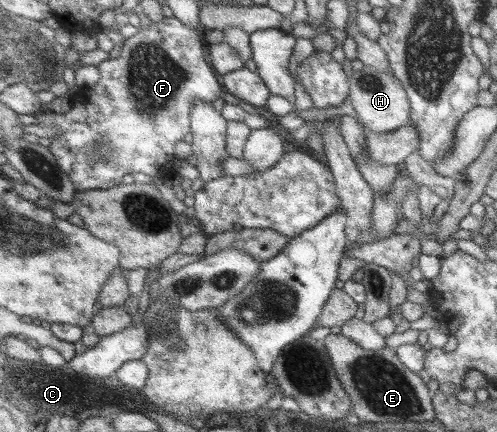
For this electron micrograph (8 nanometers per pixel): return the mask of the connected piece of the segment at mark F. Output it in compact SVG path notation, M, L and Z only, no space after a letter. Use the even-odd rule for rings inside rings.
M164 17L157 23L150 23L147 27L140 28L134 36L127 38L121 46L122 52L120 52L118 58L104 60L104 62L98 64L97 68L100 73L100 79L93 88L90 87L88 94L80 94L78 92L78 96L73 97L72 107L68 112L56 114L55 112L43 109L43 111L36 114L38 121L35 124L42 124L42 126L52 124L52 126L58 126L62 130L62 135L58 135L54 139L50 138L51 143L48 148L54 155L59 168L68 175L68 178L74 184L76 191L106 190L119 186L121 184L121 178L125 174L132 174L132 172L142 172L142 174L148 174L151 178L156 176L164 181L174 178L177 173L174 170L173 164L178 159L178 153L174 151L174 145L180 142L180 140L183 140L185 134L189 133L192 107L198 103L212 103L217 98L220 98L224 92L219 75L212 68L212 65L204 60L203 43L200 40L202 34L203 31L186 26L176 17ZM94 144L100 146L100 151L94 149Z

